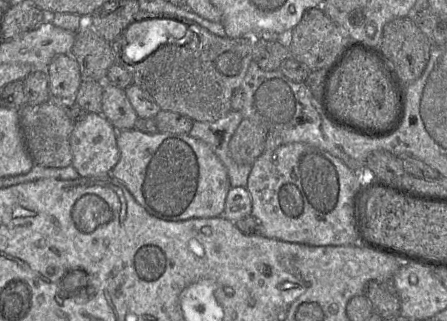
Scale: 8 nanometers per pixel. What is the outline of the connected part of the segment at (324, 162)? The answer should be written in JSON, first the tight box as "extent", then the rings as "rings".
{"extent":[246,144,361,246],"rings":[[[281,144],[273,151],[264,151],[252,164],[246,189],[252,213],[262,235],[286,242],[312,246],[356,245],[353,207],[354,194],[361,183],[356,174],[340,159],[310,144]]]}

